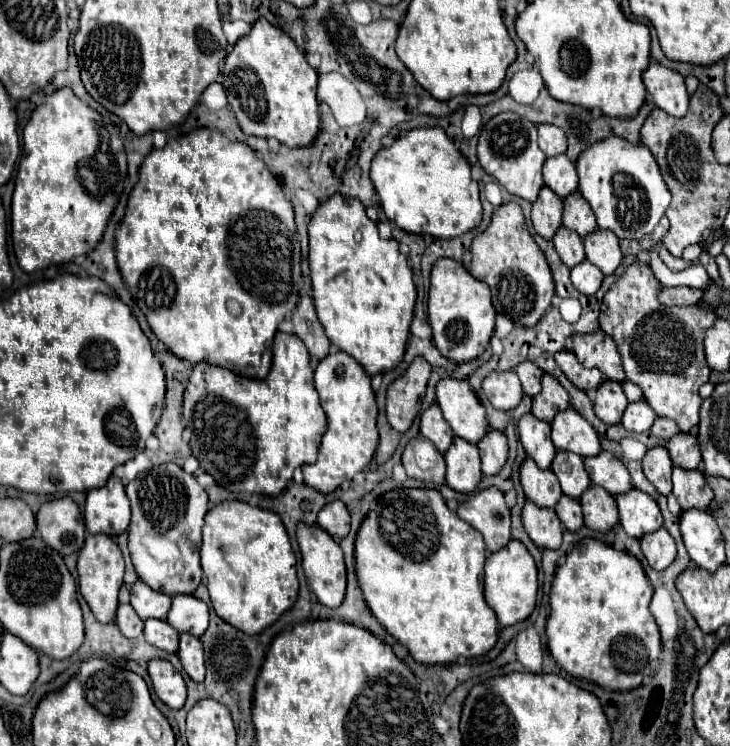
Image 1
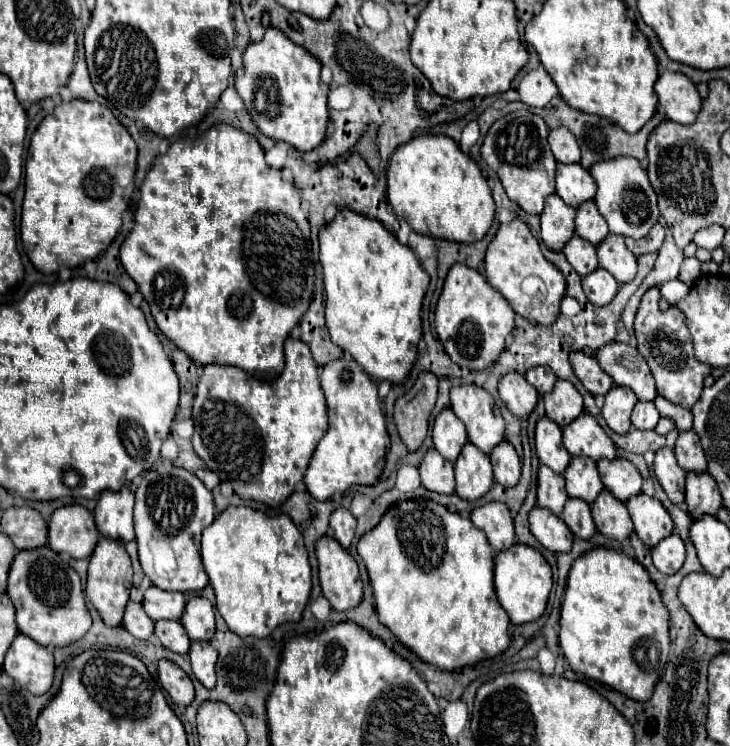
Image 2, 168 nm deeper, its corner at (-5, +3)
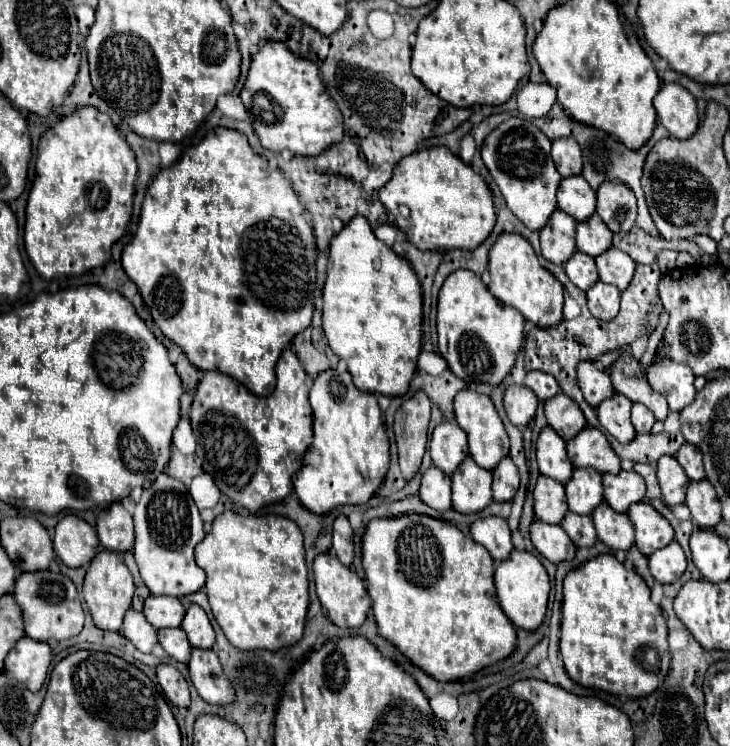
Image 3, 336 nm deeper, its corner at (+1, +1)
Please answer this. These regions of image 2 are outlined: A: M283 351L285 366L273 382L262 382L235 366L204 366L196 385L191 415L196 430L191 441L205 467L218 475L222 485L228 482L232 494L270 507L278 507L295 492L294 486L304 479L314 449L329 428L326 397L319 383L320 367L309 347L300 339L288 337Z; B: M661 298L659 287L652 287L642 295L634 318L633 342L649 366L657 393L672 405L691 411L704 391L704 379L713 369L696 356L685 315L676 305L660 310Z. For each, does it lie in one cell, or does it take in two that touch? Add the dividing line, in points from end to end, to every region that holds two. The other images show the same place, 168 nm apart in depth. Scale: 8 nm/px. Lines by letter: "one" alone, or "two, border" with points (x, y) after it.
A: one
B: one

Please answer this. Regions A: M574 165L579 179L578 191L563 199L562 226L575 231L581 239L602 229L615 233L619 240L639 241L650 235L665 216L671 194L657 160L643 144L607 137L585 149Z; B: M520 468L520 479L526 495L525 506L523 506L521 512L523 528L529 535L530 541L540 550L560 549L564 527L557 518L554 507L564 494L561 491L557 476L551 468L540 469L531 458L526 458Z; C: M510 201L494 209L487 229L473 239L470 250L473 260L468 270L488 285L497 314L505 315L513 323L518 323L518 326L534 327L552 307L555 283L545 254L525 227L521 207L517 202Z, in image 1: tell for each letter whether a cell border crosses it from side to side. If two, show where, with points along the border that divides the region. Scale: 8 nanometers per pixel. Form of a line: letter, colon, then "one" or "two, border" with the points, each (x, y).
A: two, border (578, 189), (580, 195), (590, 206), (598, 228)
B: two, border (526, 500), (531, 500), (539, 506), (553, 508)
C: one

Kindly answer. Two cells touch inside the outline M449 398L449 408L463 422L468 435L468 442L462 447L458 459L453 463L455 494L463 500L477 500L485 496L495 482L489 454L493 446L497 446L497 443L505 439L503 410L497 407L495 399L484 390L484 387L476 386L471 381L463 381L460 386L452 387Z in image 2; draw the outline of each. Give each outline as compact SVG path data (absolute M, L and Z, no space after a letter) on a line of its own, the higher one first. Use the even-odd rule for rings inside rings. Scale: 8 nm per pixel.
M463 381L460 386L452 387L449 398L449 408L463 422L472 445L489 455L493 446L504 441L503 410L497 407L495 399L484 387Z
M467 442L454 461L455 494L463 500L477 500L493 486L493 468L490 457L472 442Z

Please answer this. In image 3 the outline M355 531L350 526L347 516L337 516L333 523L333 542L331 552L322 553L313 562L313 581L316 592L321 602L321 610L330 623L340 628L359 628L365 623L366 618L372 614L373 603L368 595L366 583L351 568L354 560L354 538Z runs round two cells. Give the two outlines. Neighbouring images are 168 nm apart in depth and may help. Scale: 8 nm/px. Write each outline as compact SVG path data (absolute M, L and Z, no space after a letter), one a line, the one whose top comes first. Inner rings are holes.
M337 516L333 523L333 542L331 552L342 562L343 566L351 567L354 560L354 538L355 531L350 526L347 516Z
M332 552L322 553L313 562L313 581L316 592L321 602L321 610L330 623L340 628L359 628L365 623L366 618L372 614L373 603L368 595L366 583L356 572L333 555Z

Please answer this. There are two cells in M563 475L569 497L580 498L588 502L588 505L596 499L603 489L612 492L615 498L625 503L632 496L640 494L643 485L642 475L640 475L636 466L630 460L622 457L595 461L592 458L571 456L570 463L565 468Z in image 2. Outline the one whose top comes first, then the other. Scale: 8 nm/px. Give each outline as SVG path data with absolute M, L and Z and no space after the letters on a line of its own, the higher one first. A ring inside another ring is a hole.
M571 456L563 475L569 497L580 498L588 502L588 505L604 489L598 474L597 461L592 458Z
M622 457L600 459L597 460L597 470L604 489L612 492L618 500L625 503L632 496L640 494L642 475L630 460Z

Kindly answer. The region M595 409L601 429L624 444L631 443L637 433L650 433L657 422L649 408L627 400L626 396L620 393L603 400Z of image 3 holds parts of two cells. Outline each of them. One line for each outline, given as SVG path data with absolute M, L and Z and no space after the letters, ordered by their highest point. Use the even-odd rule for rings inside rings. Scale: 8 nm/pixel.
M615 393L611 398L603 400L596 412L600 420L601 429L618 442L631 443L637 435L631 422L631 408L633 402L627 400L623 394Z
M633 403L631 408L631 422L637 433L650 433L656 419L651 410L640 403Z

